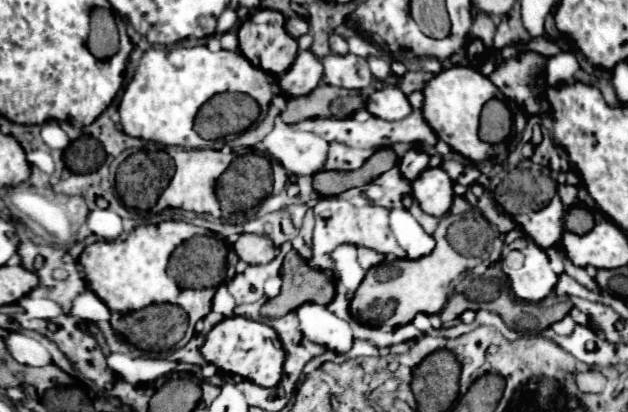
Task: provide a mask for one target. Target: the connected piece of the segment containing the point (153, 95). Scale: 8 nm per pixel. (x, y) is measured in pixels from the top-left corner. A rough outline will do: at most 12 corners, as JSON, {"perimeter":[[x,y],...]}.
{"perimeter":[[150,48],[118,106],[122,132],[210,148],[198,108],[244,92],[266,112],[278,82],[240,52]]}

